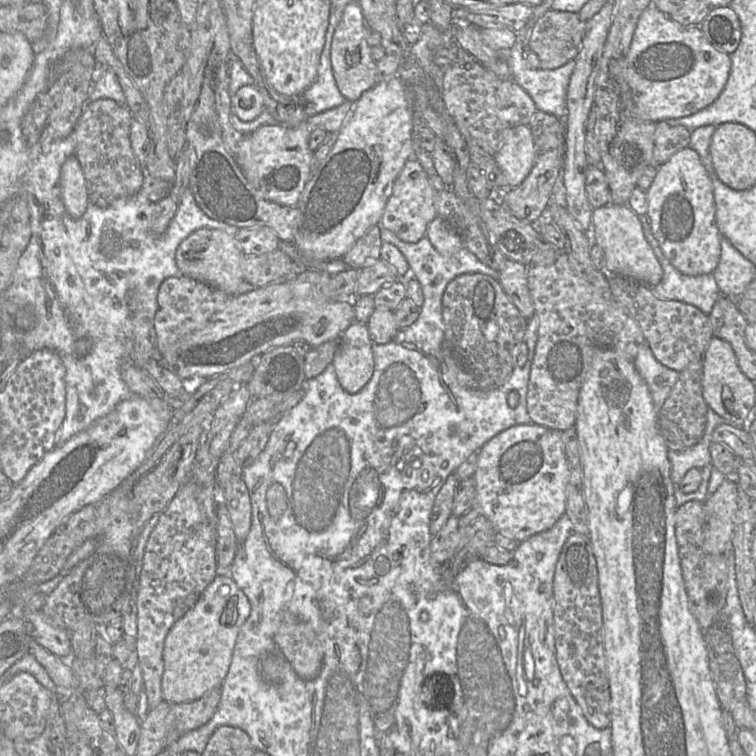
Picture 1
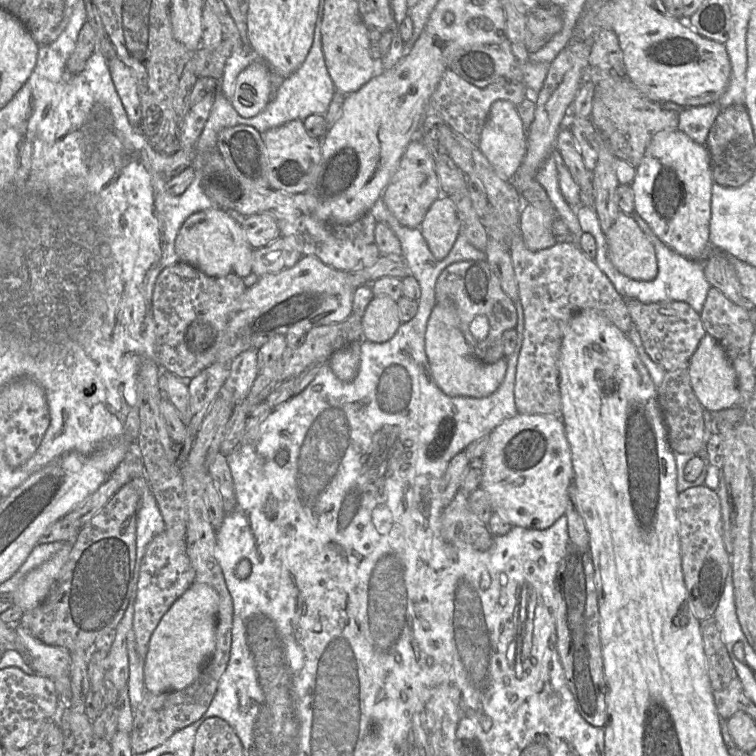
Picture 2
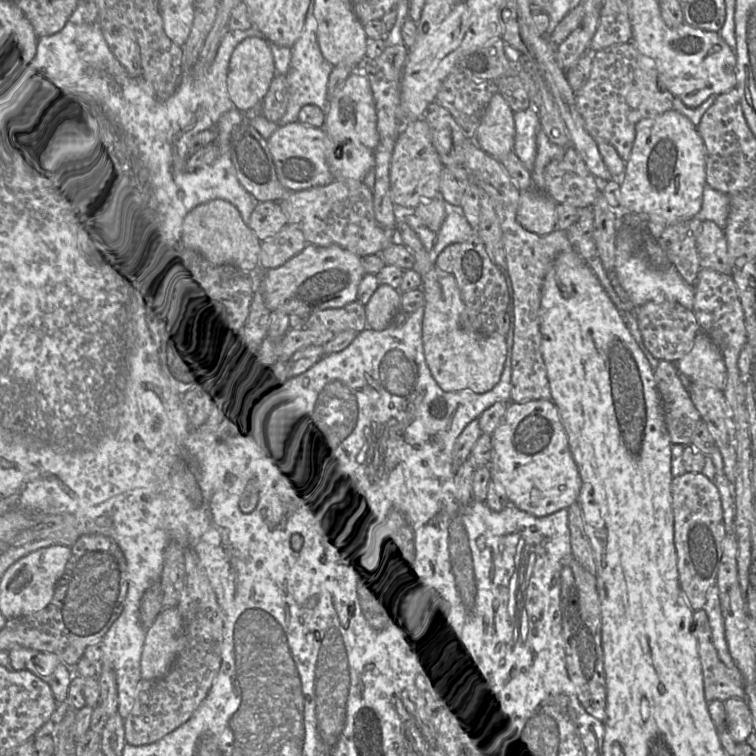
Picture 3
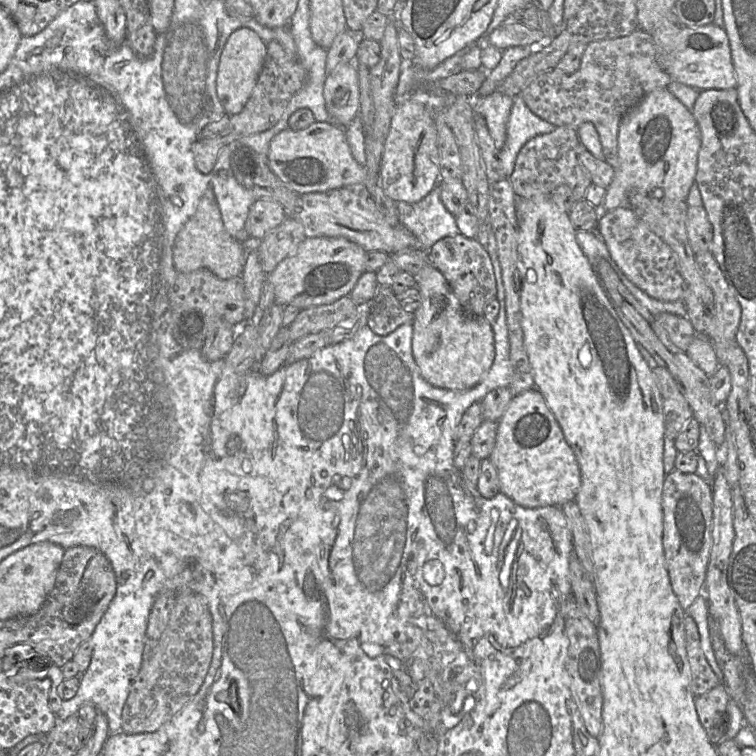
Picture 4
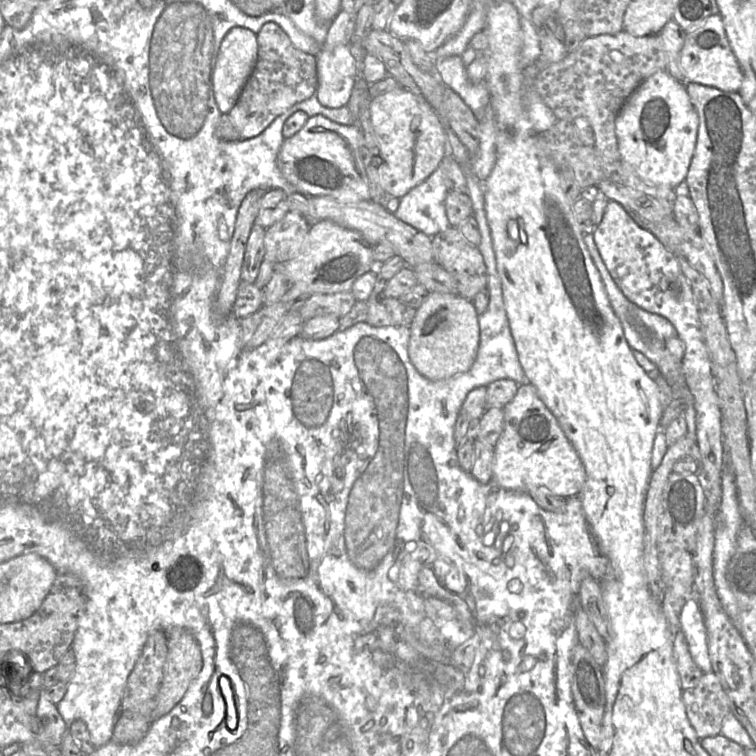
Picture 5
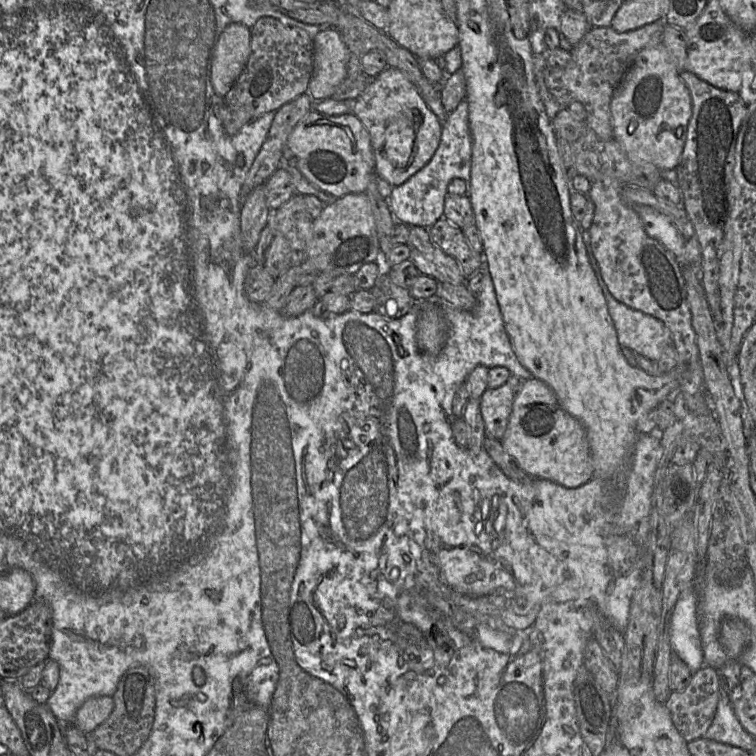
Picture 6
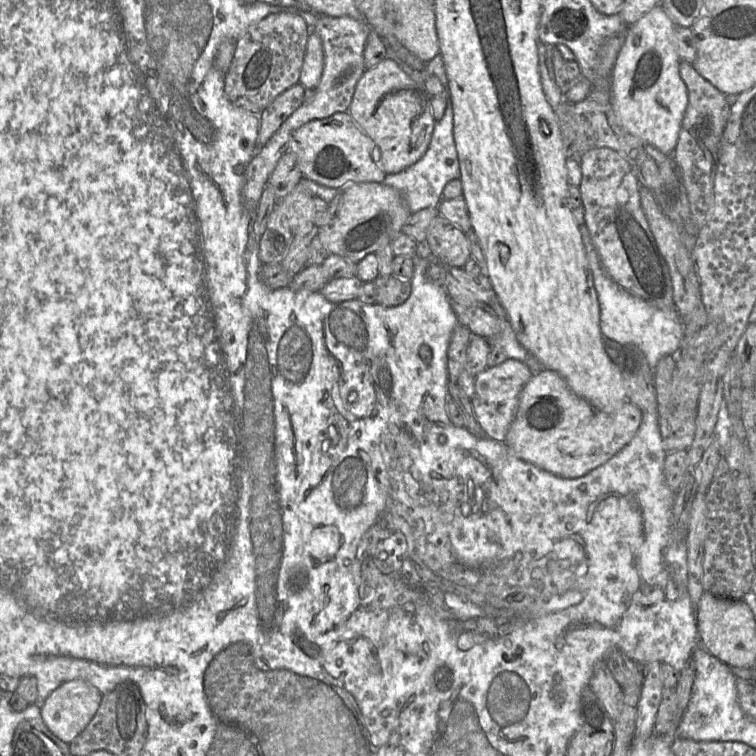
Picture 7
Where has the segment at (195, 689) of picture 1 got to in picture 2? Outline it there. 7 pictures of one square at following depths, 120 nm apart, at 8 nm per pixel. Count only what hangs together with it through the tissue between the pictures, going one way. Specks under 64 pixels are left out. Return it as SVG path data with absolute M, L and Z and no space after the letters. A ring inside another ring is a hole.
M193 583L161 618L149 641L144 659L144 684L147 691L164 693L182 690L198 677L215 649L215 628L219 596L209 585Z

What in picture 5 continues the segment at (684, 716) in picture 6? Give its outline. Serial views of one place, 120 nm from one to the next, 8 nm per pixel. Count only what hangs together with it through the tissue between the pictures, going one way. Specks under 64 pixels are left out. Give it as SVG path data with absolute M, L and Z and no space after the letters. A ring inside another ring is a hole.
M704 673L696 687L682 692L687 717L700 740L719 735L724 717L730 712L729 701L718 677Z

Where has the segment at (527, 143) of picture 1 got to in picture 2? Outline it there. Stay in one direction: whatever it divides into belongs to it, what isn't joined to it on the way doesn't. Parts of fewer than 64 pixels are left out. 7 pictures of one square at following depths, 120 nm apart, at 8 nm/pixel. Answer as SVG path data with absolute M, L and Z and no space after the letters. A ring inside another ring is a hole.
M498 100L492 104L478 148L501 178L508 181L513 179L527 151L527 132L516 107L512 103Z

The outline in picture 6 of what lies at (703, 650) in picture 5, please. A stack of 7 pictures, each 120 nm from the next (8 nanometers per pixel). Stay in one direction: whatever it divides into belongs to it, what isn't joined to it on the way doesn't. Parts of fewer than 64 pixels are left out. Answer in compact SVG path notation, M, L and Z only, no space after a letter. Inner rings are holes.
M693 588L684 590L669 619L672 652L688 665L692 673L704 667L704 653L697 624L697 594Z

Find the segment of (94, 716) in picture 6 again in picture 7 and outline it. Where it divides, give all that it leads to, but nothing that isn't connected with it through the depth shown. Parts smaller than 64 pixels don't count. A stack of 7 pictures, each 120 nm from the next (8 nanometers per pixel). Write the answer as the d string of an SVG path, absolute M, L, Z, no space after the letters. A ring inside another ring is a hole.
M83 679L65 682L41 705L42 719L55 736L69 744L93 719L102 697L95 686Z

